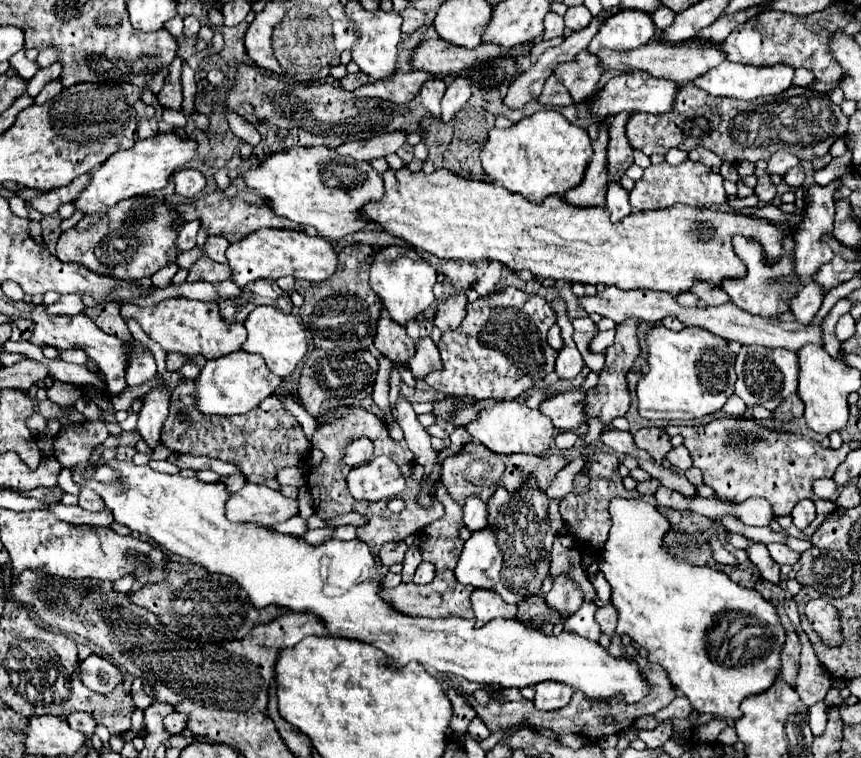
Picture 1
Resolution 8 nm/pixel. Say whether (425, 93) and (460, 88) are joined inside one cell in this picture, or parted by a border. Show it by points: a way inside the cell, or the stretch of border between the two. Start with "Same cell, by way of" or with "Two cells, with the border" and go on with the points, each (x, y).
Two cells, with the border (439, 117), (441, 114), (440, 102), (441, 99), (444, 97), (447, 88), (447, 82)

